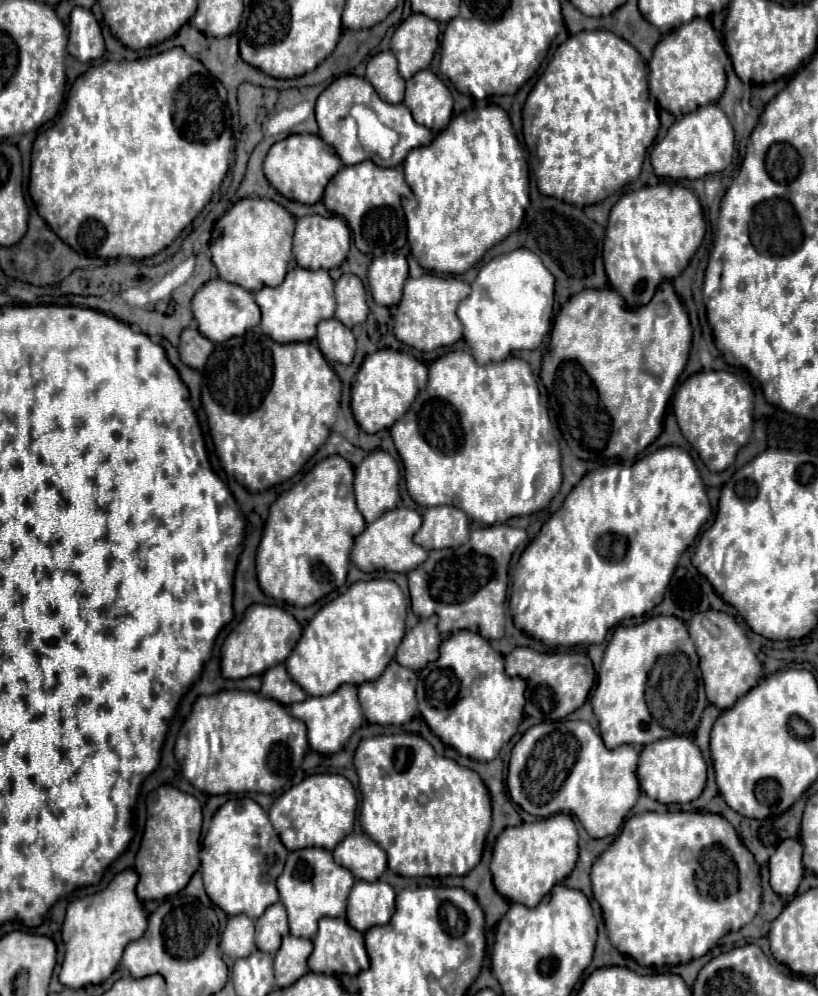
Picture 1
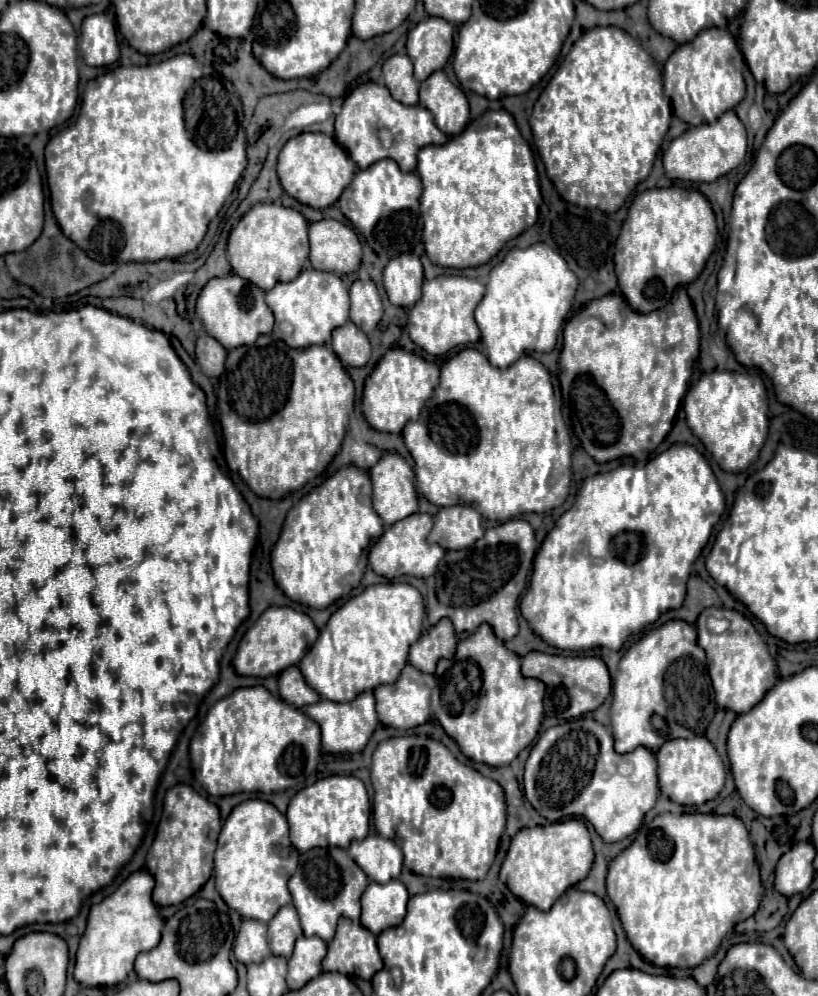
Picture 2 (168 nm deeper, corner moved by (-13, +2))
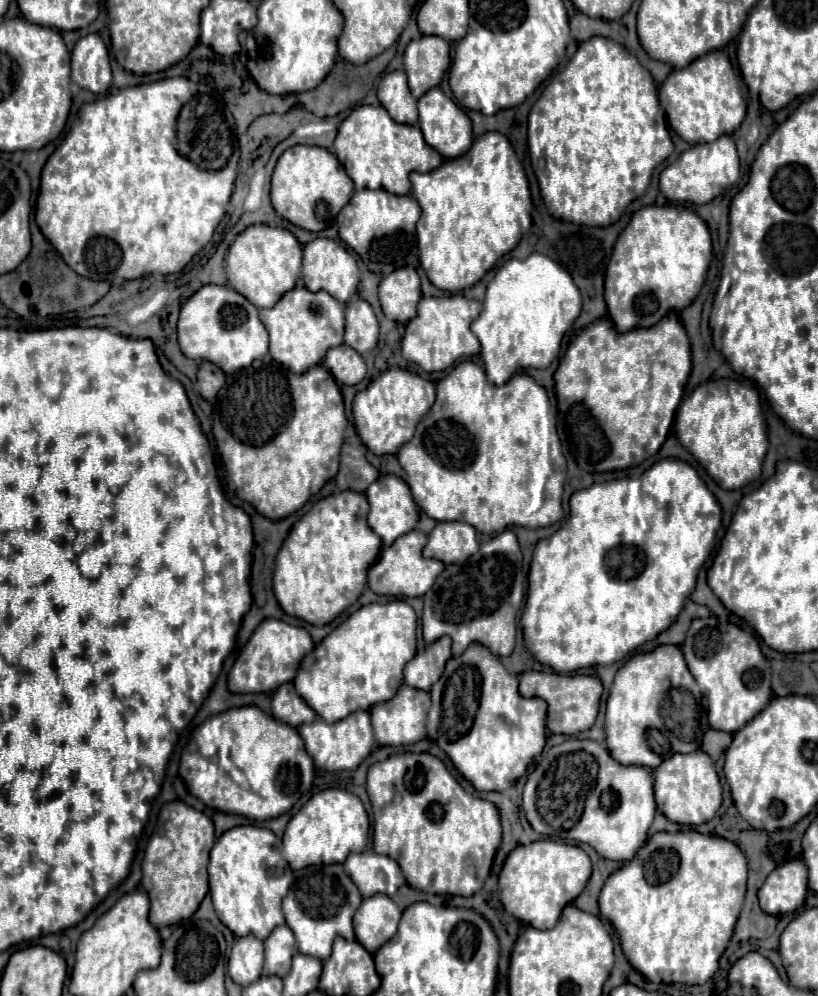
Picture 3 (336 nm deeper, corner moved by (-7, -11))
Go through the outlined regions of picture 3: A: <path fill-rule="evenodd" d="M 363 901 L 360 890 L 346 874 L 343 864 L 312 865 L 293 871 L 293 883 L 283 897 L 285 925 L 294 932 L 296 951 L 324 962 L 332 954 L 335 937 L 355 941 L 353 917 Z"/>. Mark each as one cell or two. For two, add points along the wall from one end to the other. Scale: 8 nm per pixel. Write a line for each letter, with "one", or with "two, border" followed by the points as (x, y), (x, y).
A: one

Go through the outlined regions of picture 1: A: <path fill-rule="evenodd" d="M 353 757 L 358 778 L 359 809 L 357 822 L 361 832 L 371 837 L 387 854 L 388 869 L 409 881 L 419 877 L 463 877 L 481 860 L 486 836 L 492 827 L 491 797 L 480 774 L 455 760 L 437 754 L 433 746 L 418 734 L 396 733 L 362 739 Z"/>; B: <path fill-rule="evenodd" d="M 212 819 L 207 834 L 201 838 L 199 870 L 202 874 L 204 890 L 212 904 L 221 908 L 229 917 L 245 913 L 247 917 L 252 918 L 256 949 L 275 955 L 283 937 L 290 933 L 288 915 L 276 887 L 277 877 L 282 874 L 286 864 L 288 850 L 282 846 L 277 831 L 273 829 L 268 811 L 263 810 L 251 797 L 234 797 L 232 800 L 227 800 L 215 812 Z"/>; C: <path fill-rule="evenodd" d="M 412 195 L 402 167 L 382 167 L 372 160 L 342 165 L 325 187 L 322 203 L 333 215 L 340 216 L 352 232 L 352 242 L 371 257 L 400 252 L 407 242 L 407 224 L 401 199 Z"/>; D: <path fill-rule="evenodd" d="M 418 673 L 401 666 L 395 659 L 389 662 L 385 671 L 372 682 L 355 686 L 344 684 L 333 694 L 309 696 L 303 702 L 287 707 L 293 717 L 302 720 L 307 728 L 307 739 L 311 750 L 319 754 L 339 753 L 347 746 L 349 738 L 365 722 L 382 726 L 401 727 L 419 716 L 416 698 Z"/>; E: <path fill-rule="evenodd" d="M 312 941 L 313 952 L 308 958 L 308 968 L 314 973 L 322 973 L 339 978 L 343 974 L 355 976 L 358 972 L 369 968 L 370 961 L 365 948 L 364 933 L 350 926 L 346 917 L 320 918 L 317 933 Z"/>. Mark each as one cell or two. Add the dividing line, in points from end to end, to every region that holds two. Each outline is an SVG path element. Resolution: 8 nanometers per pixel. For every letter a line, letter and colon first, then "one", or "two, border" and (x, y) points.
A: one
B: two, border (279, 901), (272, 903), (261, 915), (253, 920)
C: one
D: two, border (358, 687), (357, 698), (365, 721)
E: one

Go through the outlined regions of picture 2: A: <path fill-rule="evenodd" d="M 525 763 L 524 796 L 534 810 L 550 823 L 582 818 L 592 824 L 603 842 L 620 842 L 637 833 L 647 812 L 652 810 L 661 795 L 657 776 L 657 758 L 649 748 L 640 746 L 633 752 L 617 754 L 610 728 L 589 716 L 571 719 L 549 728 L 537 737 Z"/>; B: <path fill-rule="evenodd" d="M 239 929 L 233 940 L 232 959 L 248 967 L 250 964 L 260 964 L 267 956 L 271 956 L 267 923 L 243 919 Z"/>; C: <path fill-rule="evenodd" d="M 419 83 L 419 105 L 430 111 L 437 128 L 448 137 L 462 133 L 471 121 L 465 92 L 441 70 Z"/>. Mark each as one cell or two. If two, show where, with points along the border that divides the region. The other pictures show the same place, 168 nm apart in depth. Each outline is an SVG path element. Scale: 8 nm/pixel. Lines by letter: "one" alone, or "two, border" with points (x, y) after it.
A: one
B: one
C: one

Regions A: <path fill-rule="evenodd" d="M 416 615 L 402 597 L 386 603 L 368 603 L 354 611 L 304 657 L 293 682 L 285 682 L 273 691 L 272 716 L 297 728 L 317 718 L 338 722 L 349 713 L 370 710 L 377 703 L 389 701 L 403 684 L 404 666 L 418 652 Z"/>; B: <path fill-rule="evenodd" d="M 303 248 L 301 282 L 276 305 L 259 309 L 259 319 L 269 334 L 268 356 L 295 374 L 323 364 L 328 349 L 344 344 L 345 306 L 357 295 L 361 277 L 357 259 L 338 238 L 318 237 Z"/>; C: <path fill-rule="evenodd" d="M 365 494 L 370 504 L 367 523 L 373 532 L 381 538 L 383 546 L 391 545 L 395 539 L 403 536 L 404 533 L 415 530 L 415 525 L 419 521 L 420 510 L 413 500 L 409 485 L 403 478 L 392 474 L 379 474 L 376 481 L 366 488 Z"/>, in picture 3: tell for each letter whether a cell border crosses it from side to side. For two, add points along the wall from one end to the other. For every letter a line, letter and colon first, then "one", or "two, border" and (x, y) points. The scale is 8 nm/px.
A: two, border (293, 682), (295, 691), (317, 717)
B: two, border (301, 281), (309, 290), (323, 290), (345, 305)
C: one

